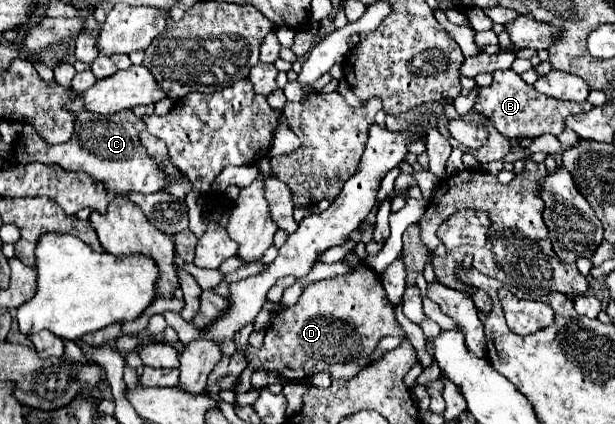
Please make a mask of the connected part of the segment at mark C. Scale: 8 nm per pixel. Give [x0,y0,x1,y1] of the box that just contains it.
[18,97,170,195]

